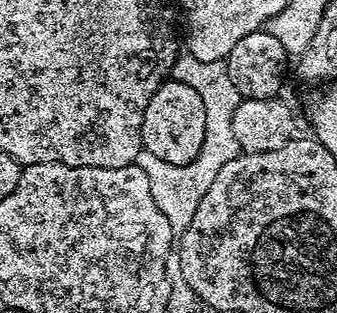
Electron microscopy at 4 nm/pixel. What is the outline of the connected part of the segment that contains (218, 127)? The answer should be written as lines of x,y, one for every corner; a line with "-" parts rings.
188,52
182,53
173,65
172,81
191,84
195,92
203,96
203,108
207,112
207,132
203,136
203,148
191,164
167,164
167,160
159,160
159,156
151,156
143,148
139,152
135,165
143,168
143,172
149,177
151,184
151,196
155,196
155,204
159,204
159,212
167,216
167,224
175,232
180,232
191,224
195,211
207,196
207,188
219,176
223,164
235,160
242,153
241,145
235,132
235,108
239,108
242,102
240,92
231,84
231,76
227,72
224,61
210,62
197,60

